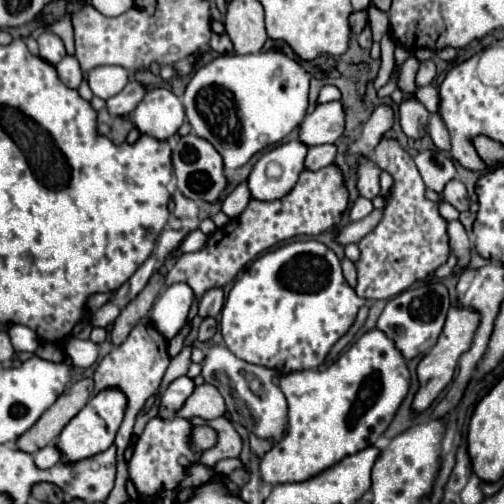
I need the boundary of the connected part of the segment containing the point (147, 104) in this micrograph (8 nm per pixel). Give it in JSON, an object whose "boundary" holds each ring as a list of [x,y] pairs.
{"boundary":[[[166,88],[150,90],[134,110],[134,126],[156,140],[170,140],[184,122],[184,106]]]}

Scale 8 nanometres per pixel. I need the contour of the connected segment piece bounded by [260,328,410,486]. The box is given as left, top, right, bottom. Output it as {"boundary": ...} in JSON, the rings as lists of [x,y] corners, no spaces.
{"boundary":[[[372,328],[328,368],[280,376],[280,388],[288,400],[288,434],[260,462],[262,480],[270,486],[304,482],[342,458],[372,446],[406,398],[410,370],[394,340]]]}

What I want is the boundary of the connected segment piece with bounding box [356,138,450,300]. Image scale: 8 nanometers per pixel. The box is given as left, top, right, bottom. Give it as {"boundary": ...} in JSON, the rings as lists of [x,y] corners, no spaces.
{"boundary":[[[382,138],[374,150],[374,162],[380,170],[386,170],[394,176],[394,186],[386,198],[386,208],[380,224],[358,244],[360,260],[356,262],[356,294],[370,300],[390,300],[410,288],[414,282],[424,280],[436,272],[436,268],[448,260],[450,248],[446,220],[440,216],[438,204],[424,196],[426,186],[422,184],[422,176],[412,156],[398,144],[398,140]]]}

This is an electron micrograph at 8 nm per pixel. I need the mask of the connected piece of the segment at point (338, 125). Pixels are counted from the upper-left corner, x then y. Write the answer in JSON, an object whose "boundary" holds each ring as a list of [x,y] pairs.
{"boundary":[[[342,102],[318,104],[300,124],[300,140],[308,146],[336,142],[344,132],[344,116]]]}

